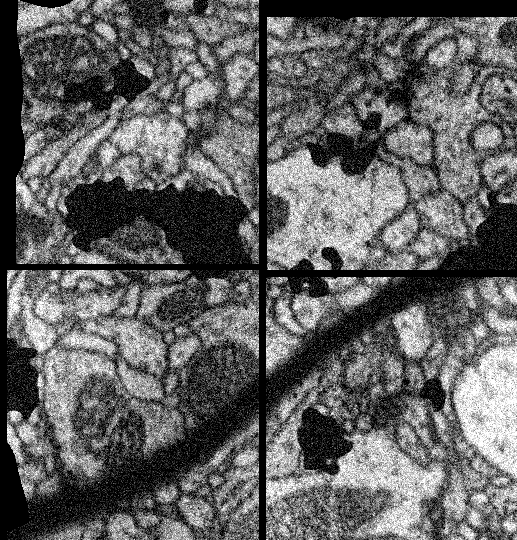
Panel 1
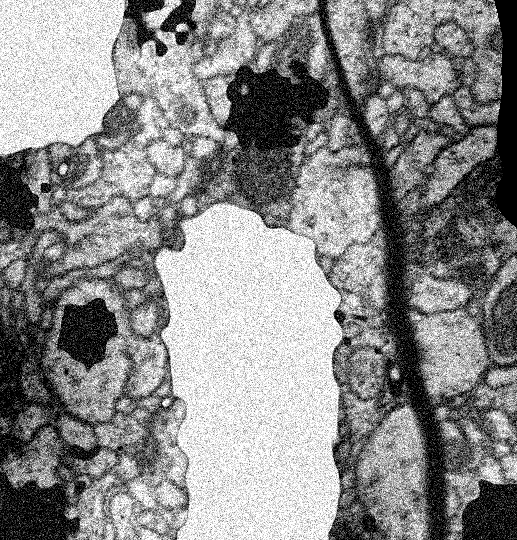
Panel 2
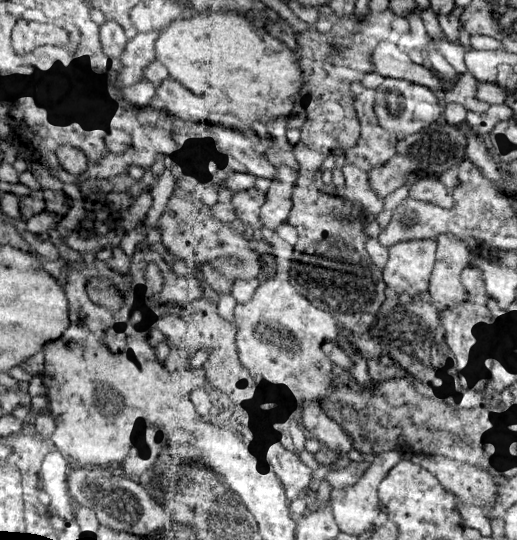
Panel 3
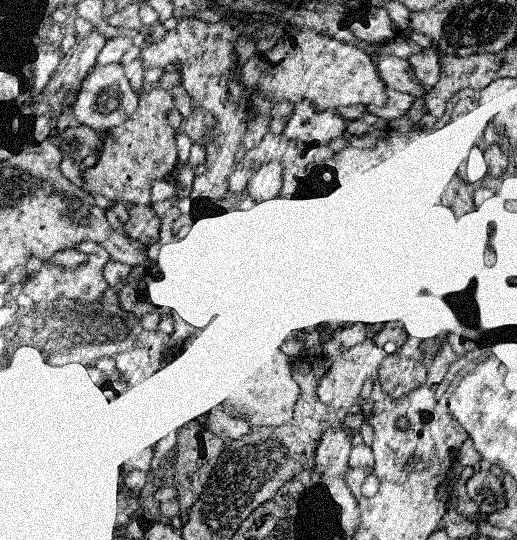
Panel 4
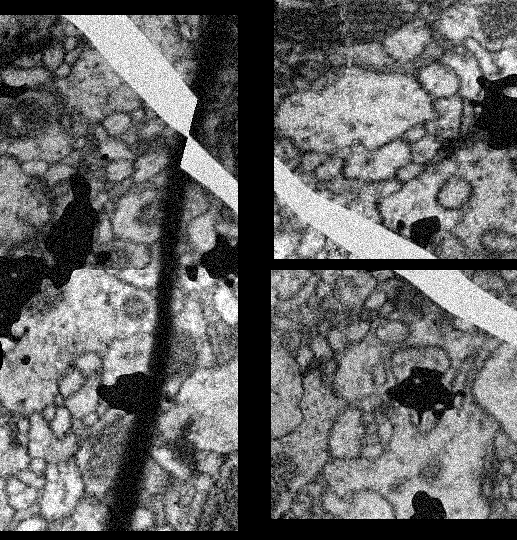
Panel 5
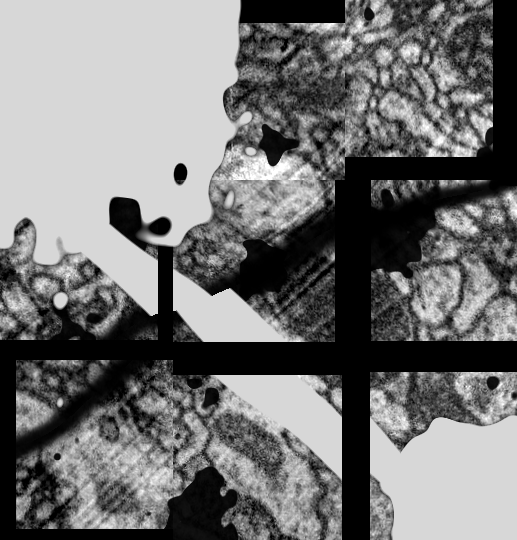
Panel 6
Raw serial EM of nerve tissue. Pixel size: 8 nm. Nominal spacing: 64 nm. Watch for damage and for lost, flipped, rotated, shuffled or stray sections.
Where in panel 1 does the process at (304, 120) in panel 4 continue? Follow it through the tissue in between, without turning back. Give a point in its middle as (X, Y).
(402, 231)

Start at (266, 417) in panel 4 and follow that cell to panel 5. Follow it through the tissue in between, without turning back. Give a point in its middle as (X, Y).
(225, 410)

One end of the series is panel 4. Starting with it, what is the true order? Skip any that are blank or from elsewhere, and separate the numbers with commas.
4, 5, 2, 3, 6, 1

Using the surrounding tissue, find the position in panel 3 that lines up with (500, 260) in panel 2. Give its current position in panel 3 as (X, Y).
(161, 506)

